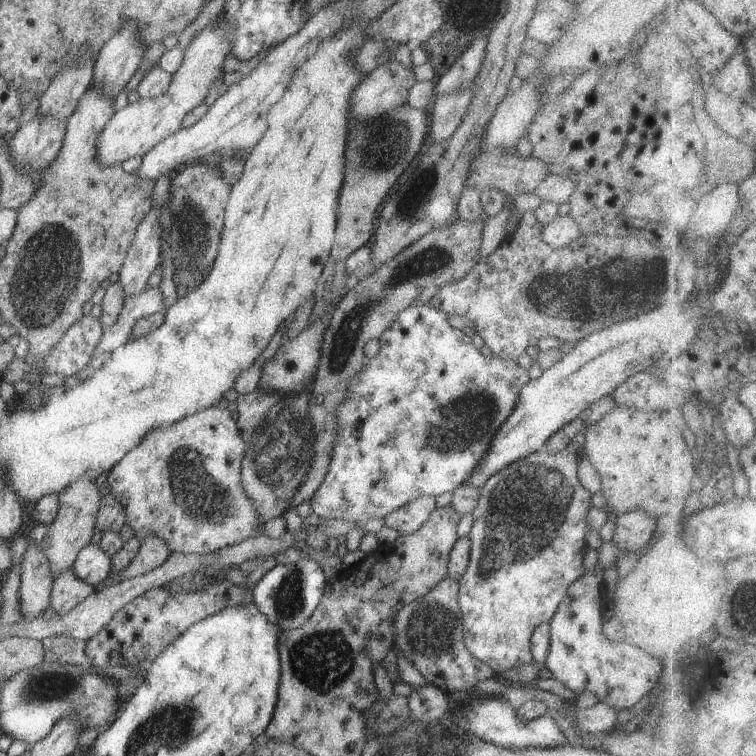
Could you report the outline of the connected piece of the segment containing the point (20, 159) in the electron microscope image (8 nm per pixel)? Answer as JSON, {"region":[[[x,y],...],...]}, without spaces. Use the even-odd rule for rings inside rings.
{"region":[[[38,115],[9,137],[9,153],[17,167],[44,171],[61,149],[65,124],[54,117]]]}

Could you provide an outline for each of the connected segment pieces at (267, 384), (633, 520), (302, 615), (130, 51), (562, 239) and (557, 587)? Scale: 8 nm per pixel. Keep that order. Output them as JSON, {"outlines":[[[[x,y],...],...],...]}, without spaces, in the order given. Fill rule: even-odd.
{"outlines":[[[[321,317],[310,323],[298,336],[290,340],[283,340],[274,356],[262,366],[261,379],[258,387],[267,391],[296,394],[302,391],[310,392],[310,386],[315,377],[321,355],[321,342],[328,324],[327,319]]],[[[631,509],[624,513],[616,513],[613,517],[615,526],[612,541],[621,554],[627,552],[638,554],[658,531],[657,519],[642,510]]],[[[304,559],[297,564],[276,565],[253,586],[253,603],[281,632],[296,630],[316,610],[327,585],[322,567],[314,559]]],[[[133,20],[126,21],[121,30],[105,42],[94,62],[92,84],[109,99],[115,100],[139,69],[146,48],[138,31]]],[[[558,215],[552,222],[543,224],[540,237],[542,241],[555,249],[584,242],[584,236],[578,223],[569,215],[564,217]]],[[[547,444],[540,447],[535,453],[525,456],[519,461],[513,462],[510,466],[502,469],[499,473],[491,476],[483,487],[479,488],[479,501],[473,510],[473,524],[468,534],[471,542],[469,563],[466,572],[459,580],[458,604],[460,607],[460,616],[463,624],[463,639],[468,652],[474,658],[480,659],[485,665],[488,665],[496,674],[502,675],[510,668],[522,668],[524,665],[531,664],[533,654],[531,653],[531,636],[534,629],[542,623],[549,623],[553,614],[556,614],[557,606],[564,598],[565,592],[572,582],[584,574],[585,568],[582,563],[584,554],[587,551],[587,543],[584,539],[590,526],[586,523],[586,515],[591,507],[591,492],[584,489],[578,478],[578,463],[580,454],[574,454],[564,450],[552,454]]]]}

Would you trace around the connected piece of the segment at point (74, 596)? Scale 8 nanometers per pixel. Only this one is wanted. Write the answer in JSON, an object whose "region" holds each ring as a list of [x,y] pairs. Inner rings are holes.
{"region":[[[72,569],[58,573],[52,585],[50,604],[57,615],[65,615],[85,598],[88,598],[97,588],[82,582]]]}

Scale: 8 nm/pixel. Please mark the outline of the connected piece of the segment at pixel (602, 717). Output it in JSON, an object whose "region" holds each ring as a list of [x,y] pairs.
{"region":[[[598,702],[590,708],[576,710],[576,726],[580,731],[591,734],[605,733],[618,728],[618,711],[604,702]]]}

